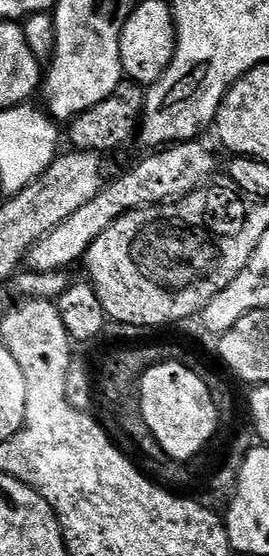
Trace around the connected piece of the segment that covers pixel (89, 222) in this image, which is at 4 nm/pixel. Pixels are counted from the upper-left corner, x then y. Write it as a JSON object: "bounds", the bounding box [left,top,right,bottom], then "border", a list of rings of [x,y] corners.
{"bounds":[27,141,216,273],"border":[[[189,141],[169,145],[148,156],[137,167],[129,169],[125,175],[116,180],[105,182],[98,197],[86,201],[82,209],[78,209],[62,225],[55,227],[42,241],[38,241],[28,251],[27,266],[34,271],[50,273],[51,271],[68,271],[79,264],[84,255],[94,245],[94,241],[115,219],[120,219],[127,211],[135,211],[138,207],[150,207],[161,203],[171,203],[192,191],[197,191],[205,181],[216,171],[216,159],[208,147],[203,147],[200,141]]]}

